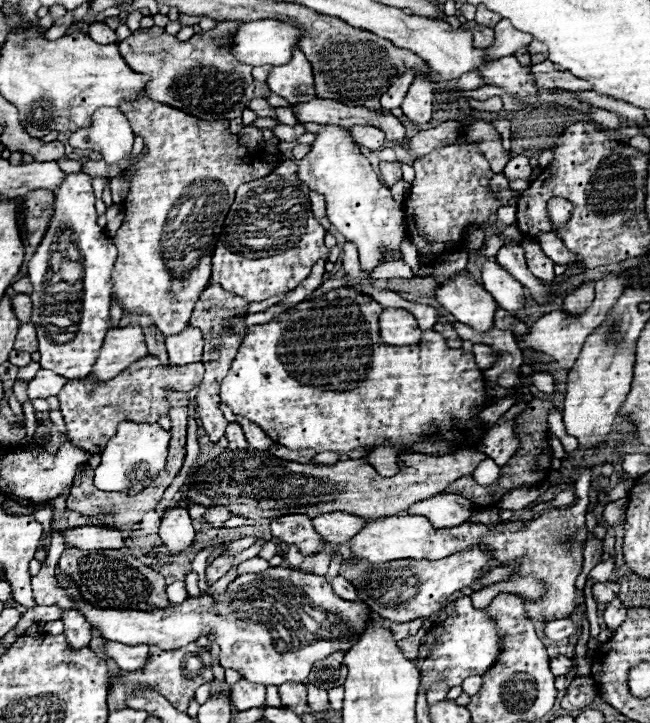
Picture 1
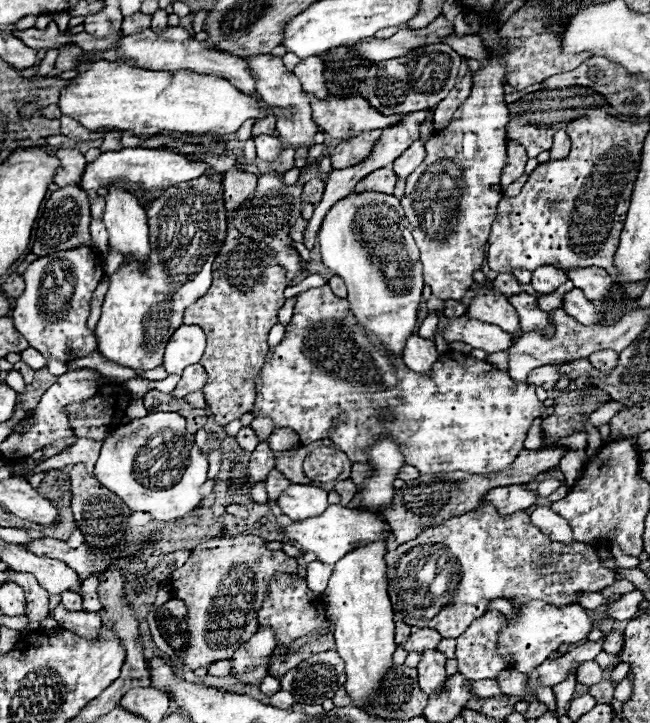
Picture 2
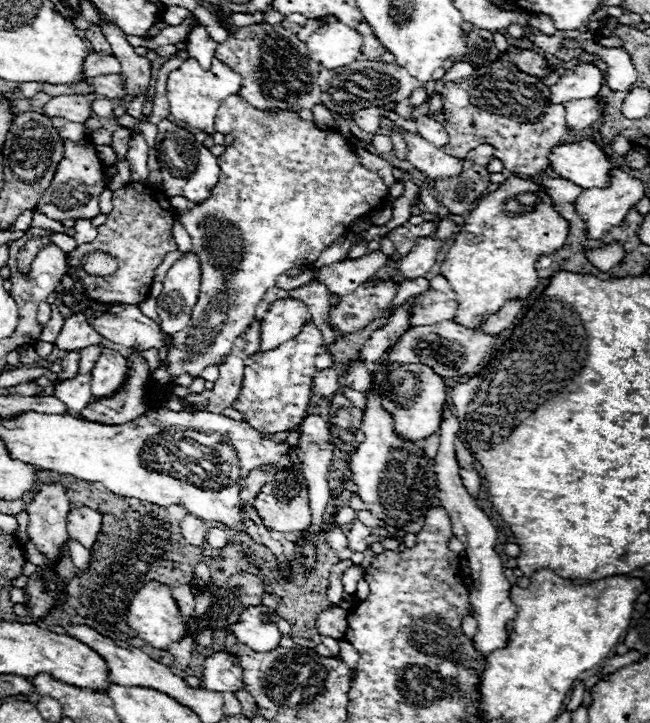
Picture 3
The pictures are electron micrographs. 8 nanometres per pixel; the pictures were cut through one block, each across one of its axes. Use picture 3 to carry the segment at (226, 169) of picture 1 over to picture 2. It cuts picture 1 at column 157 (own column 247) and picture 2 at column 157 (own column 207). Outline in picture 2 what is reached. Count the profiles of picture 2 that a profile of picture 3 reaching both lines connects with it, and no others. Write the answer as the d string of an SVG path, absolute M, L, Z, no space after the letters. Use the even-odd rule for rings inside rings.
M226 152L220 156L190 154L188 158L210 164L210 172L188 184L172 186L164 196L146 204L152 244L148 270L140 272L136 262L126 260L124 266L110 276L102 316L94 330L98 340L96 352L132 370L158 368L158 346L168 344L168 338L182 326L184 310L208 292L212 284L212 262L224 242L226 208L222 182L210 182L210 176L214 172L226 172L226 164L230 170L236 164L236 156L234 152Z

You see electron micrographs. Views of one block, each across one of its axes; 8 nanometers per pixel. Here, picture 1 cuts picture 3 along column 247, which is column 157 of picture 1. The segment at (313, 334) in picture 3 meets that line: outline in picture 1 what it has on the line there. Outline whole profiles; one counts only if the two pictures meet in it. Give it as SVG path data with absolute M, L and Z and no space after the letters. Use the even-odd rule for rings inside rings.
M144 356L140 360L130 364L124 372L114 376L108 382L94 382L94 380L70 380L60 392L60 412L66 424L66 436L72 446L78 446L86 452L100 454L108 440L116 434L116 426L122 420L132 422L158 422L160 416L168 414L168 402L166 402L166 390L180 390L190 392L200 384L204 376L202 364L188 364L188 368L176 368L176 366L160 366L158 358Z

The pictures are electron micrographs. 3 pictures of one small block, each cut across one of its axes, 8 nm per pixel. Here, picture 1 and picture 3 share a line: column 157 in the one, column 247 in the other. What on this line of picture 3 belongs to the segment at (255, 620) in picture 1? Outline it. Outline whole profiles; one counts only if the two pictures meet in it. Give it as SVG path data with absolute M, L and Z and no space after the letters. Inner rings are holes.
M250 606L240 614L238 622L230 626L232 636L252 648L254 652L274 650L282 638L278 626L278 614L268 606Z

